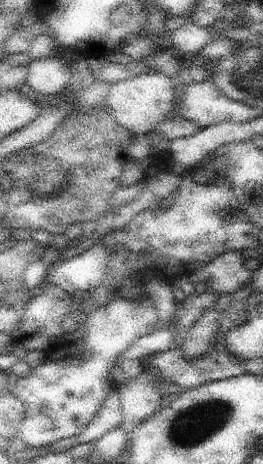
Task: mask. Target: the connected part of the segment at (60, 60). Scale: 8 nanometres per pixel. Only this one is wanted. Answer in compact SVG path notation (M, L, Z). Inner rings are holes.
M61 55L32 60L27 66L26 84L46 98L65 91L71 78L70 62Z

